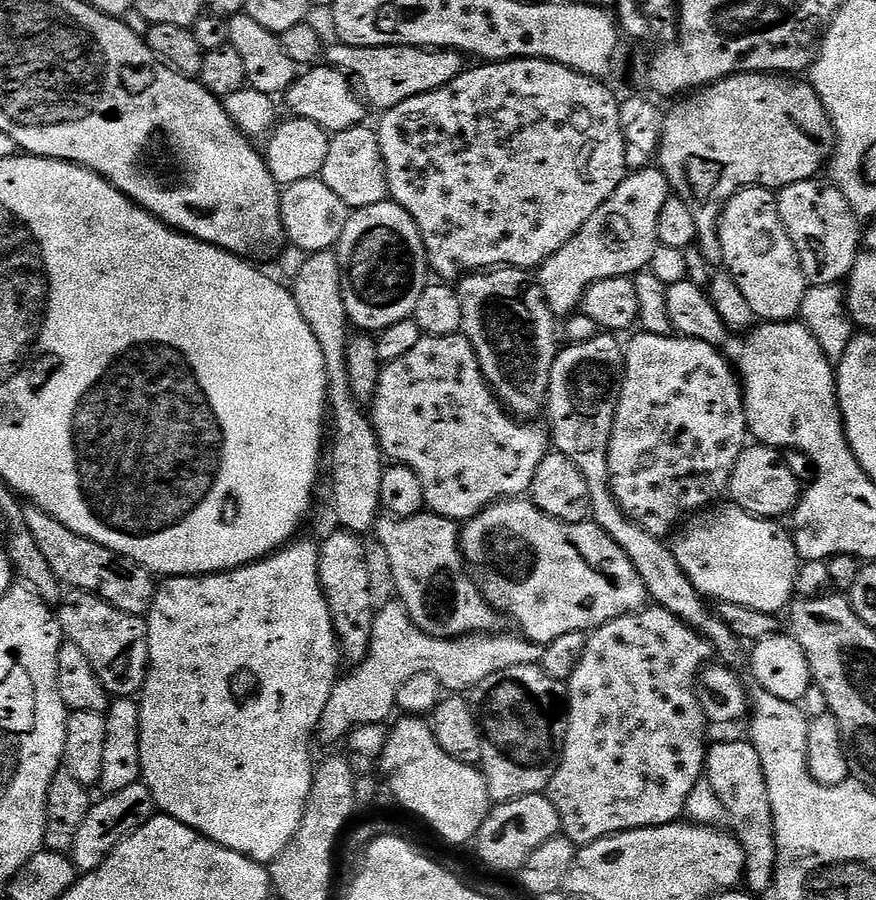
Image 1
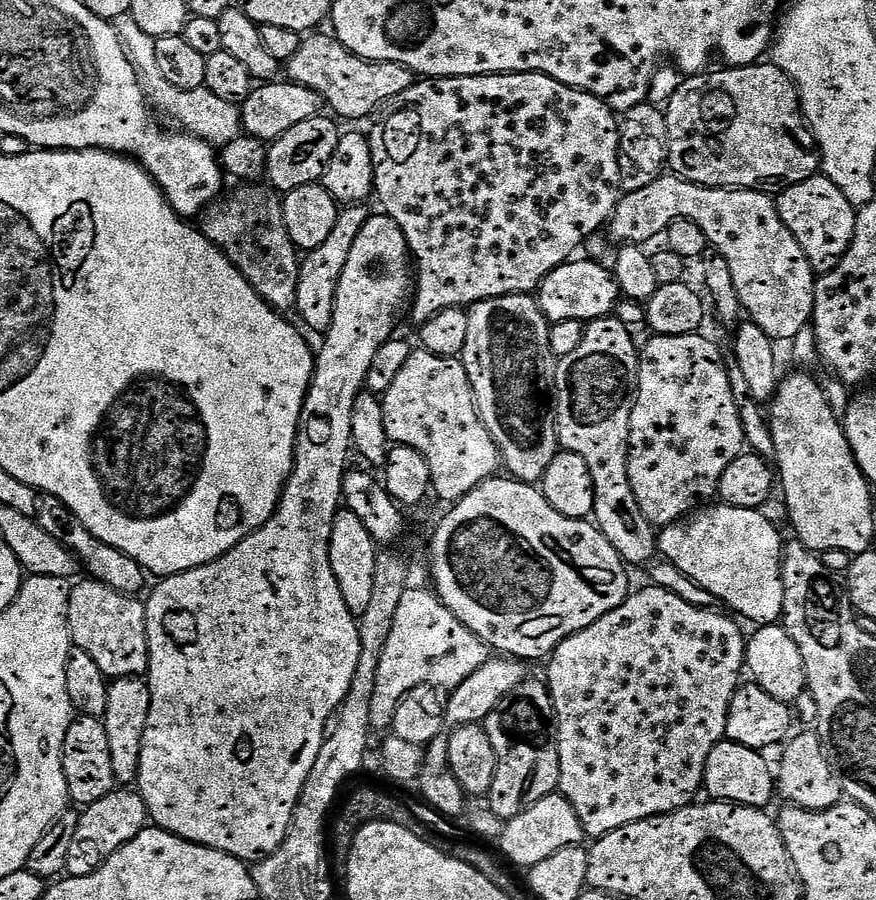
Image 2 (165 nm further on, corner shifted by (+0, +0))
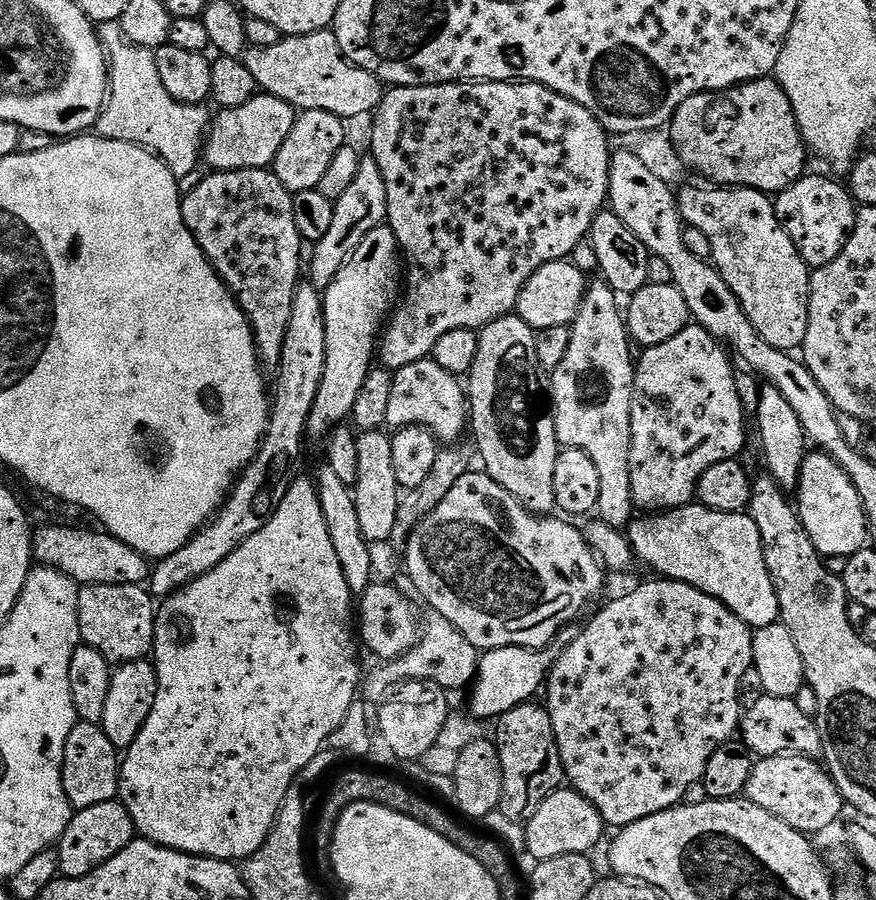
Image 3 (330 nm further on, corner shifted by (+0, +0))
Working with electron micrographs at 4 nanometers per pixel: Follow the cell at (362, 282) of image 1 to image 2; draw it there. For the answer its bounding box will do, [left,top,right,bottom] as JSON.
[135,214,414,862]

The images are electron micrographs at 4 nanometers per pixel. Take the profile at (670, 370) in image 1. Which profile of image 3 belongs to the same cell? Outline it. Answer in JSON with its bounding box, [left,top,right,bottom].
[630,323,744,514]

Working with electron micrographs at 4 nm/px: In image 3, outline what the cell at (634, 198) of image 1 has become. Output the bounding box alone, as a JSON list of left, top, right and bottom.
[678,183,810,353]

